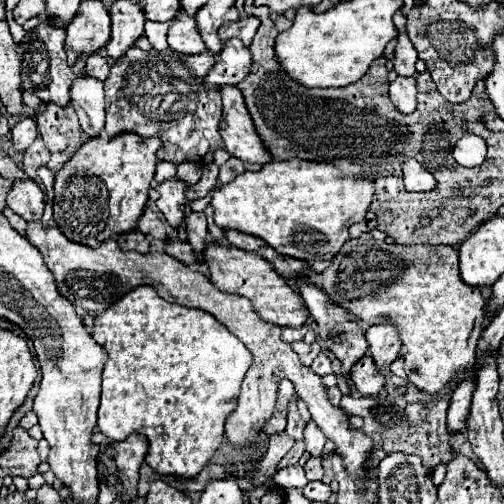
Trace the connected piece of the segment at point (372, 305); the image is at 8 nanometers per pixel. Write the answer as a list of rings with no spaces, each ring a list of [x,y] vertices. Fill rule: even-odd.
[[[361,234],[359,238],[353,238],[353,240],[347,240],[341,248],[341,252],[333,258],[331,266],[321,274],[321,286],[327,290],[329,298],[347,308],[349,312],[353,312],[365,326],[373,326],[373,324],[379,324],[383,322],[383,318],[391,320],[397,328],[399,328],[399,334],[401,334],[401,342],[403,342],[403,348],[401,348],[401,354],[405,358],[405,372],[409,376],[409,380],[423,392],[427,394],[441,394],[451,382],[457,382],[457,380],[463,380],[469,376],[469,372],[475,368],[475,348],[477,348],[477,340],[483,332],[483,320],[485,320],[485,298],[481,294],[481,288],[473,288],[469,284],[465,284],[459,276],[459,258],[457,258],[457,250],[453,246],[431,246],[431,244],[413,244],[413,246],[401,246],[401,244],[387,244],[385,240],[375,240],[371,238],[369,234]]]

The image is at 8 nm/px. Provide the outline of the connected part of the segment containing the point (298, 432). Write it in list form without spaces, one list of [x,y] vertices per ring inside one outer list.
[[[293,402],[293,404],[289,406],[289,418],[287,418],[287,428],[285,428],[285,432],[287,432],[287,436],[291,436],[295,442],[299,442],[299,440],[303,438],[303,428],[305,428],[305,422],[301,420],[301,416],[299,416],[299,412],[297,412],[297,404]]]

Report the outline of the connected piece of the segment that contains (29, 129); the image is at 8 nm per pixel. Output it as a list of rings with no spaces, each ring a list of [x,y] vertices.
[[[29,116],[23,118],[23,120],[19,120],[11,128],[11,136],[13,136],[15,150],[19,150],[19,152],[27,150],[33,144],[33,140],[37,138],[37,122],[33,118],[29,118]]]

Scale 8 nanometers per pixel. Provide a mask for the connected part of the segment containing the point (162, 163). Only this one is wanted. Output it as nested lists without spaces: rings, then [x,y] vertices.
[[[159,160],[157,162],[157,172],[155,172],[155,182],[163,182],[163,180],[169,180],[173,178],[177,172],[177,166],[175,164],[169,164],[167,160]]]

